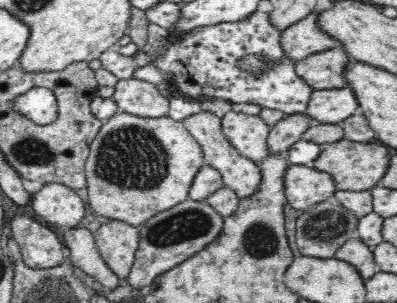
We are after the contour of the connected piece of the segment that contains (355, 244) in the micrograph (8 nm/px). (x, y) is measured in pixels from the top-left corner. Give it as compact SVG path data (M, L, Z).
M356 235L339 248L334 257L357 267L357 271L364 279L369 279L380 271L371 247Z

